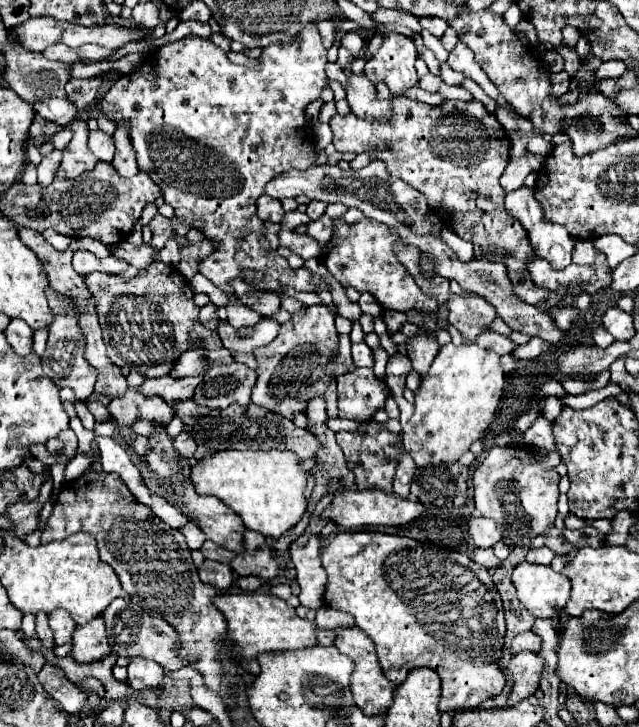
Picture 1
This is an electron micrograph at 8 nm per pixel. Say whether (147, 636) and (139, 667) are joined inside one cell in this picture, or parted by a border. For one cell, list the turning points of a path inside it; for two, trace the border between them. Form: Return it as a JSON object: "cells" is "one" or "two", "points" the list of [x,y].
{"cells":"two","points":[[132,658],[140,656],[145,657],[146,659],[151,659],[152,661],[156,661],[156,663],[159,663],[166,672]]}

